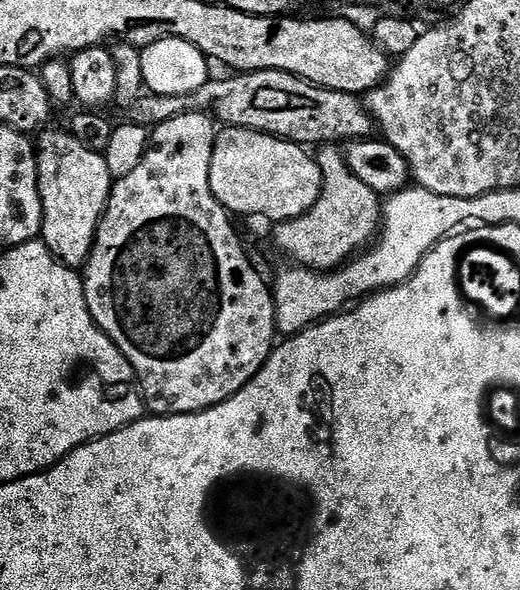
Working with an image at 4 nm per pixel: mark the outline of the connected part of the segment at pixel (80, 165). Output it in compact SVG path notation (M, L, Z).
M42 130L41 140L35 143L39 191L45 214L40 238L59 262L81 269L88 263L93 251L93 242L109 205L115 180L107 169L102 152L87 149L83 141L76 139L68 130L49 130Z

